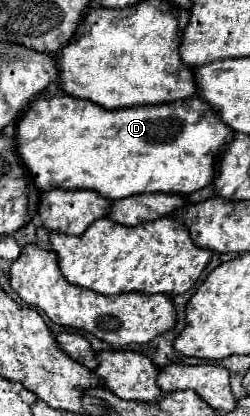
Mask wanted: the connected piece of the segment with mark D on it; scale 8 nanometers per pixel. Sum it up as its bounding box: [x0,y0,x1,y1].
[17,96,233,200]

